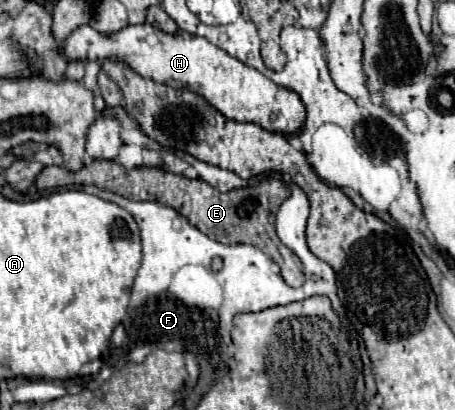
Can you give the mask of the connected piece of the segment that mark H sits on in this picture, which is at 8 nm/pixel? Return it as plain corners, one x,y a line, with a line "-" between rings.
145,22
127,26
111,36
103,36
85,24
79,26
63,42
63,52
67,60
125,60
137,74
173,88
189,88
191,92
211,102
211,106
215,106
225,118
237,122
253,122
267,132
291,136
299,134
305,124
307,112
303,100
295,94
295,90
275,86
275,82
271,82
259,70
239,62
209,40
181,30
175,34
165,34

